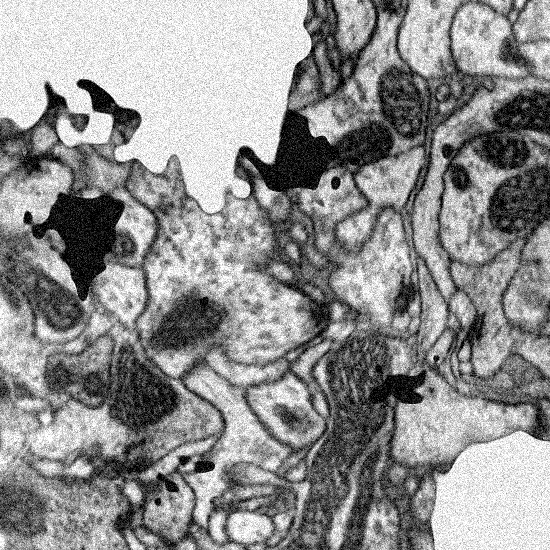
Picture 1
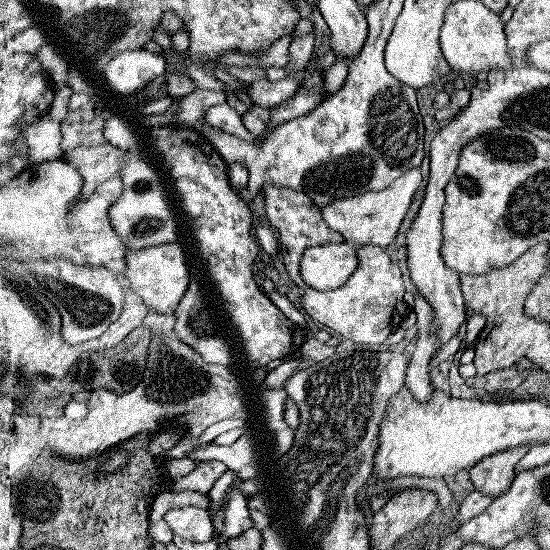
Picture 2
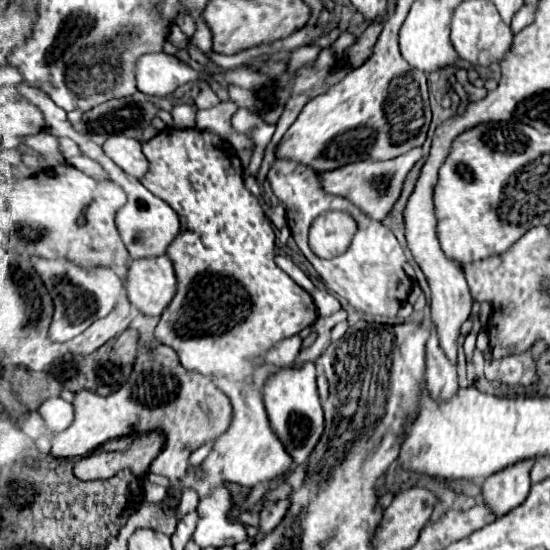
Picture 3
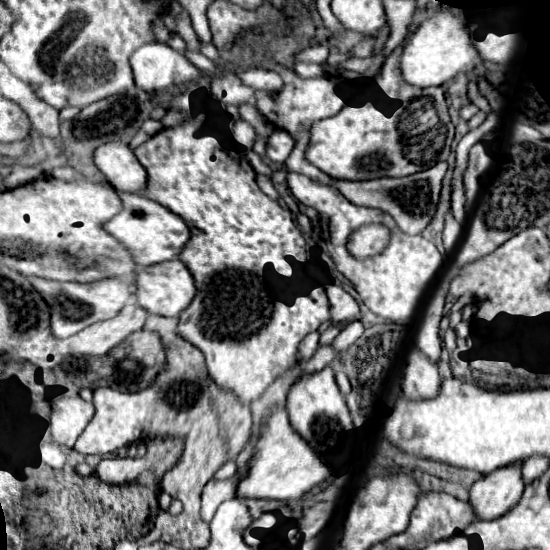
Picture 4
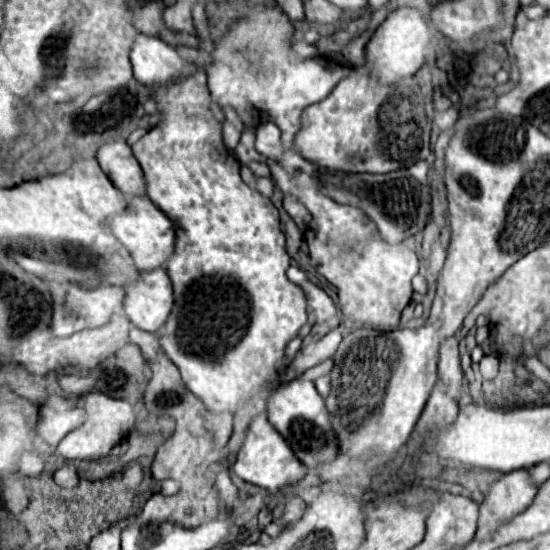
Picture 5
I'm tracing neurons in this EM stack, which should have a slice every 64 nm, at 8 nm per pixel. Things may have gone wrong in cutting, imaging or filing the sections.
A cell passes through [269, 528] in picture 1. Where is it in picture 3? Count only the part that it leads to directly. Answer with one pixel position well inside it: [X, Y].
[213, 530]

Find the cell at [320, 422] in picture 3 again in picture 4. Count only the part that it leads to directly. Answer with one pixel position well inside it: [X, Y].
[318, 409]

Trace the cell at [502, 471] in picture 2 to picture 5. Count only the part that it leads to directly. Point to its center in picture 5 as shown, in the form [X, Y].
[512, 498]

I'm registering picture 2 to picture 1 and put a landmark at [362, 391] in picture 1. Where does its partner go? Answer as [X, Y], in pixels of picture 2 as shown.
[340, 406]

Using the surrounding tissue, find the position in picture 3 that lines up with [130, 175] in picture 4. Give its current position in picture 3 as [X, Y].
[139, 169]

